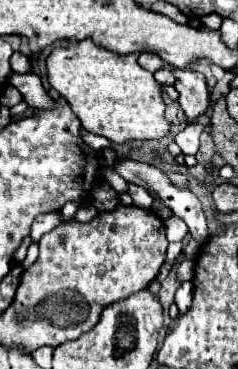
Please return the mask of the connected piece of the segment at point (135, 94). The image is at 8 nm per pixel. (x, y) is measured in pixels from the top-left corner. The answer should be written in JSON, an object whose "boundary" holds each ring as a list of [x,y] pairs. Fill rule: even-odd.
{"boundary":[[[91,40],[55,48],[47,58],[49,84],[65,98],[71,110],[81,118],[87,132],[105,136],[111,142],[125,144],[131,140],[159,140],[169,134],[161,88],[153,74],[137,64],[137,54],[111,54]]]}

